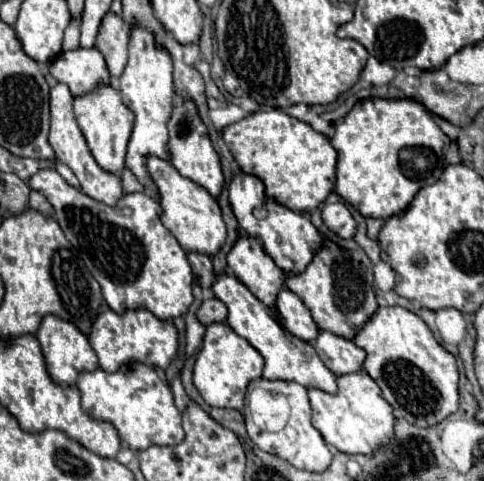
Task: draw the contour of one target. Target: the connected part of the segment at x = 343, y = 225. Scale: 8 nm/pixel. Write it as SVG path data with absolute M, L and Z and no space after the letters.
M325 204L323 206L323 222L341 238L353 238L357 232L357 222L349 212L347 204Z

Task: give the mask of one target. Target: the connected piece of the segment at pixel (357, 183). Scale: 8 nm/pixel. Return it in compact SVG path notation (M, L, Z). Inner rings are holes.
M367 98L359 100L343 118L343 122L335 130L335 136L331 138L331 144L339 154L335 190L365 218L389 218L403 212L423 186L439 180L439 176L447 168L445 152L451 140L439 128L433 114L421 102L415 102L415 98Z

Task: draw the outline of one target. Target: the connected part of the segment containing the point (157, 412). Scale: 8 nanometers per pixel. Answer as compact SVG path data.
M133 364L121 366L117 372L105 372L101 368L93 372L79 372L77 388L81 392L83 410L97 418L111 422L119 438L129 444L131 450L145 450L153 444L179 444L183 440L181 412L173 404L173 394L167 382L163 382L153 366Z

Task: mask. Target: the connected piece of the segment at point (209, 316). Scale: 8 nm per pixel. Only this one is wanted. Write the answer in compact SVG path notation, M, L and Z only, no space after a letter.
M207 298L207 300L203 300L203 304L197 308L195 316L197 316L197 320L199 320L203 326L209 326L209 324L213 324L213 322L225 322L225 318L227 318L227 308L225 308L225 304L223 304L221 300L217 300L217 298Z

